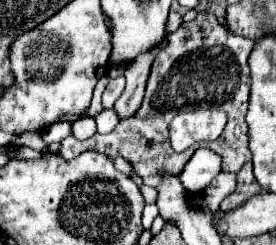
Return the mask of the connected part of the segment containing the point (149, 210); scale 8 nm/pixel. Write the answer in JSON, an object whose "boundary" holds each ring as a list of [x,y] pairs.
{"boundary":[[[146,204],[142,213],[143,228],[150,229],[155,217],[157,217],[158,215],[159,215],[159,210],[155,204],[154,205]]]}

